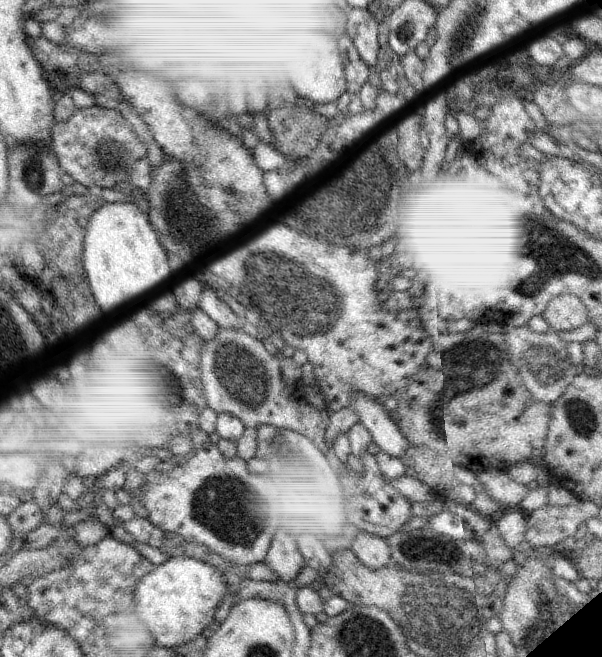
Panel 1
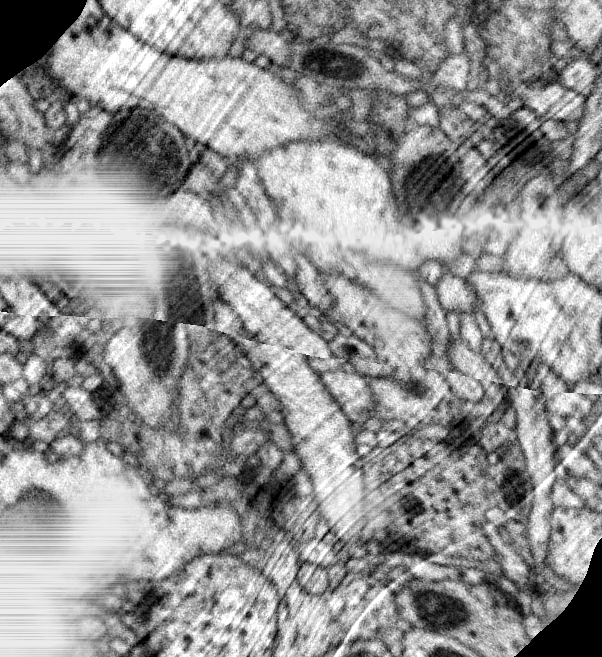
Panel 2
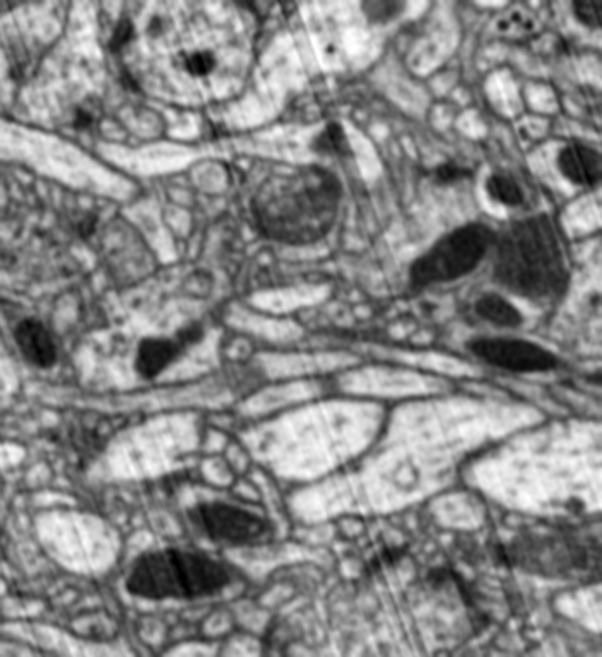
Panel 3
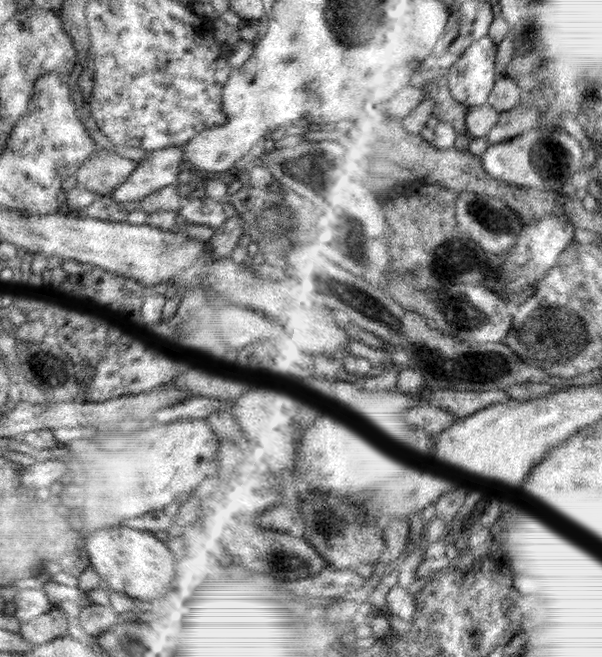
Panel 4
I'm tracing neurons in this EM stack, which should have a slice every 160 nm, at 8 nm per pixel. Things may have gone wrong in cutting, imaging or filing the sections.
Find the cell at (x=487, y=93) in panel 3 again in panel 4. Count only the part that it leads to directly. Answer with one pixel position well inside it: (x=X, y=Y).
(x=471, y=78)

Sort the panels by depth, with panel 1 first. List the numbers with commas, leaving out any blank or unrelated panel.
1, 2, 4, 3

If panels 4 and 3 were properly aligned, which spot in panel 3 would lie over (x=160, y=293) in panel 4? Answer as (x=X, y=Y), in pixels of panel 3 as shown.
(x=171, y=250)

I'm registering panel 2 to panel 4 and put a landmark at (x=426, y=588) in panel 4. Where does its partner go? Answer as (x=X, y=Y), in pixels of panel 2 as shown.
(x=424, y=64)

